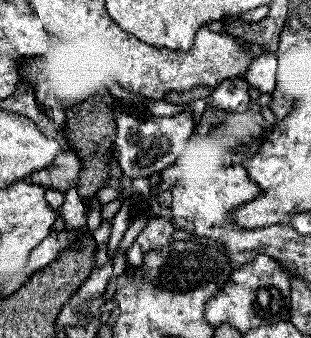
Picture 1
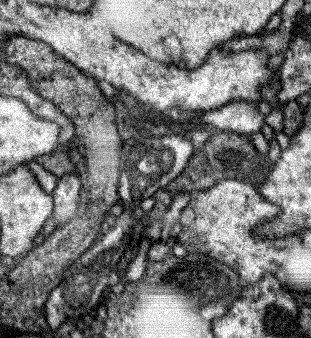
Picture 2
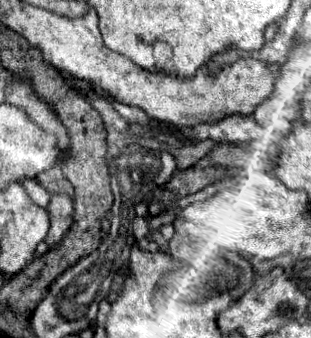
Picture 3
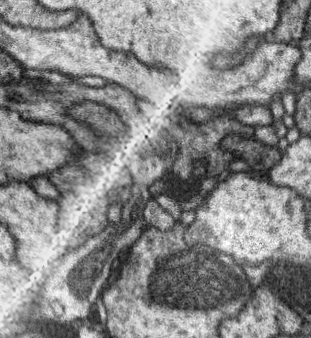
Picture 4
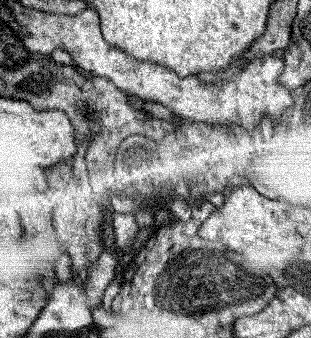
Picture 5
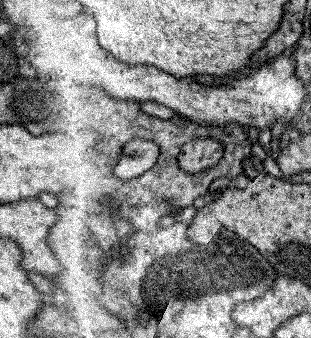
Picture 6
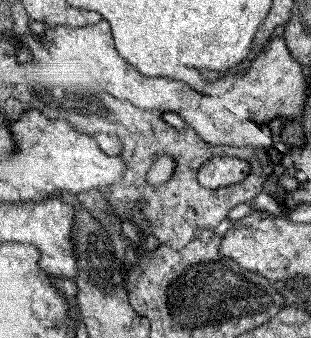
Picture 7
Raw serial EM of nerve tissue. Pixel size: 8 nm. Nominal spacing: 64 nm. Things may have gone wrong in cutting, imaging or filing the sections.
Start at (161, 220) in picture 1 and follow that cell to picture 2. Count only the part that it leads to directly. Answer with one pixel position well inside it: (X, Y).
(159, 250)

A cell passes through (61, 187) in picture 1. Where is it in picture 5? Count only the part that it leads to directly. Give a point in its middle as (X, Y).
(62, 177)

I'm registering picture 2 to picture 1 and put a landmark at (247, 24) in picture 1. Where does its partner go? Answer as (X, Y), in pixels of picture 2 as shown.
(253, 41)

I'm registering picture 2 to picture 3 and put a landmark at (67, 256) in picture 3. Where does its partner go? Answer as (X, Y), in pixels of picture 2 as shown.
(72, 243)

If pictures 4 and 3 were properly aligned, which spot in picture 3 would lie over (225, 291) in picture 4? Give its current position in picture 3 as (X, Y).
(226, 283)

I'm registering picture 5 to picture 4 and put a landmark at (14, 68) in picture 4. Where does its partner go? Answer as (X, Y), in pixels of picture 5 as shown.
(27, 53)

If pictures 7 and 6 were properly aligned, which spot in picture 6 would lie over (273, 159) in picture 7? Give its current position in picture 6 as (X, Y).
(253, 142)

